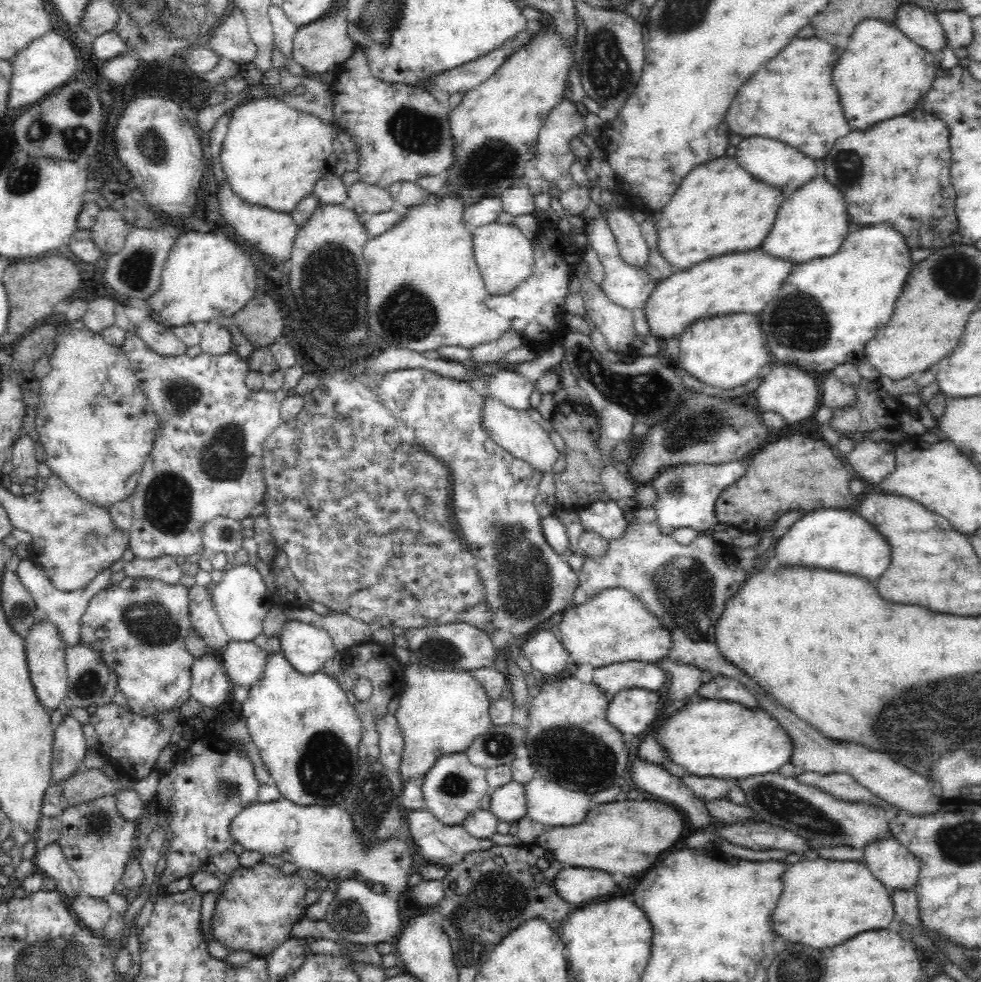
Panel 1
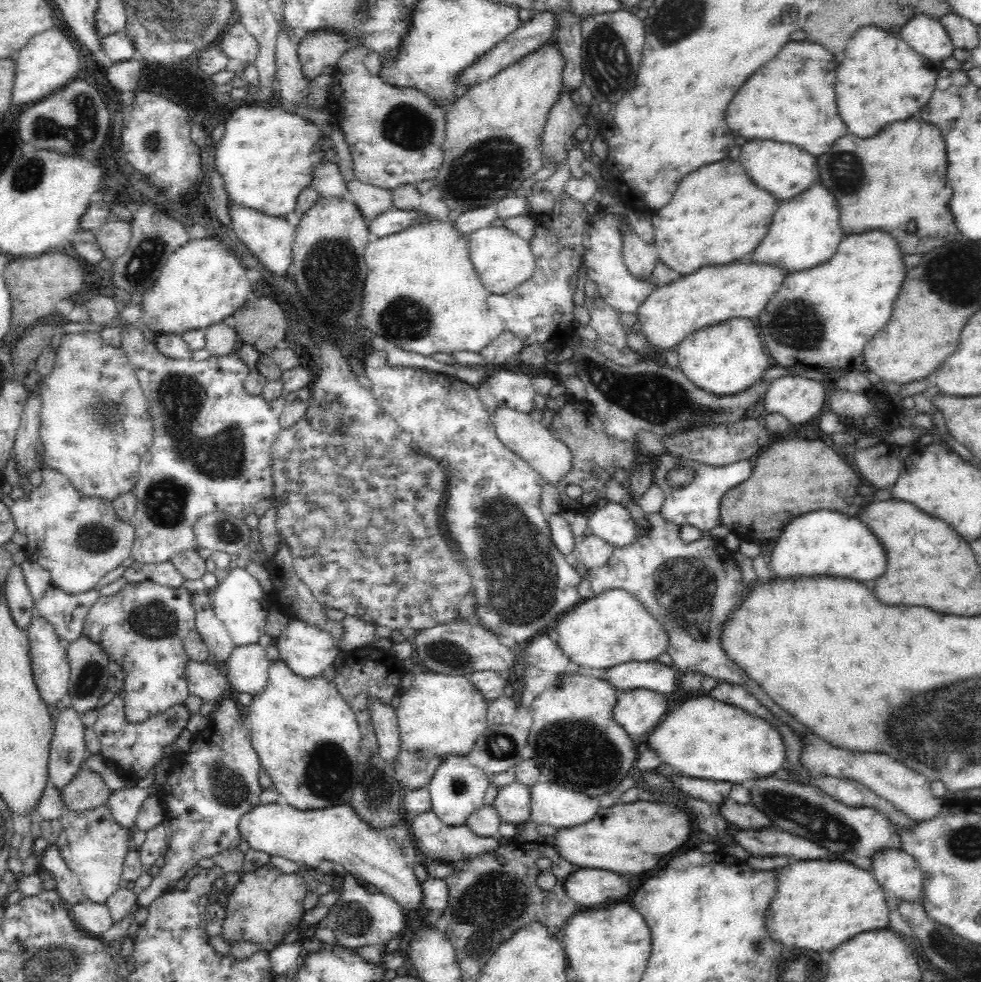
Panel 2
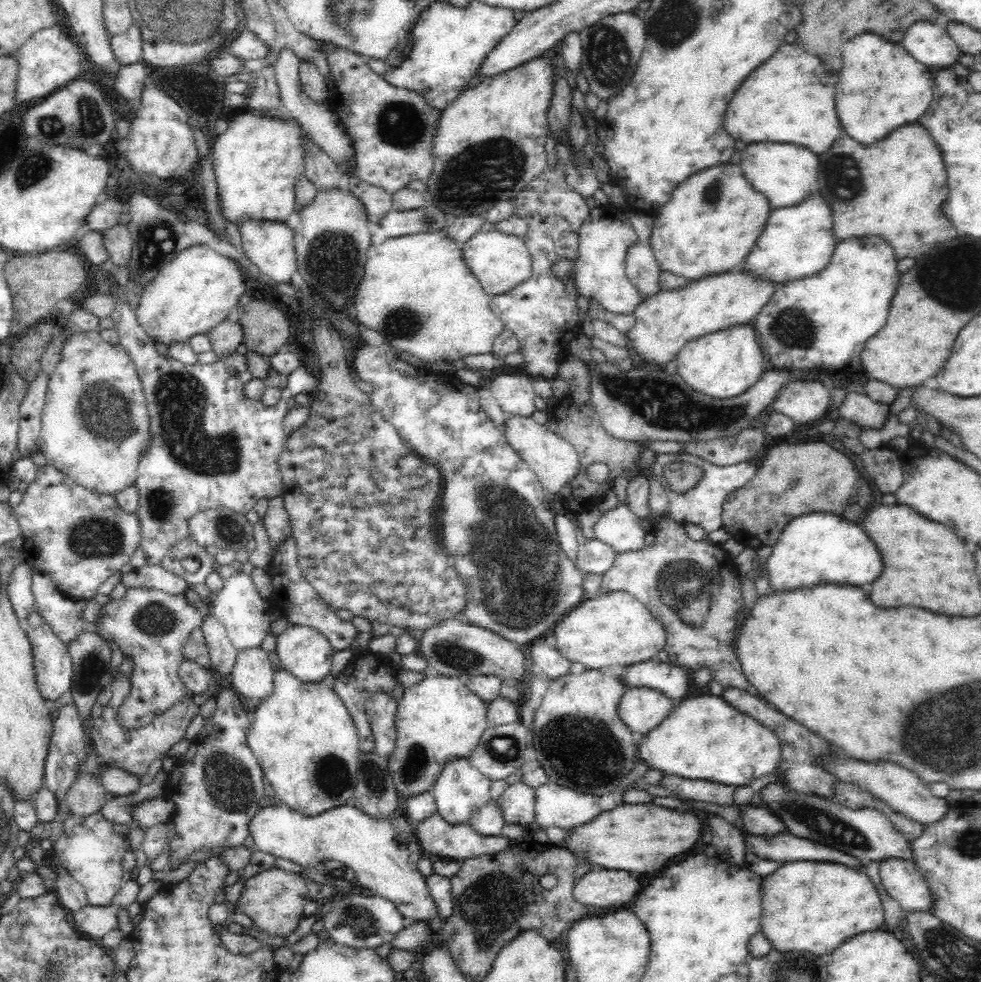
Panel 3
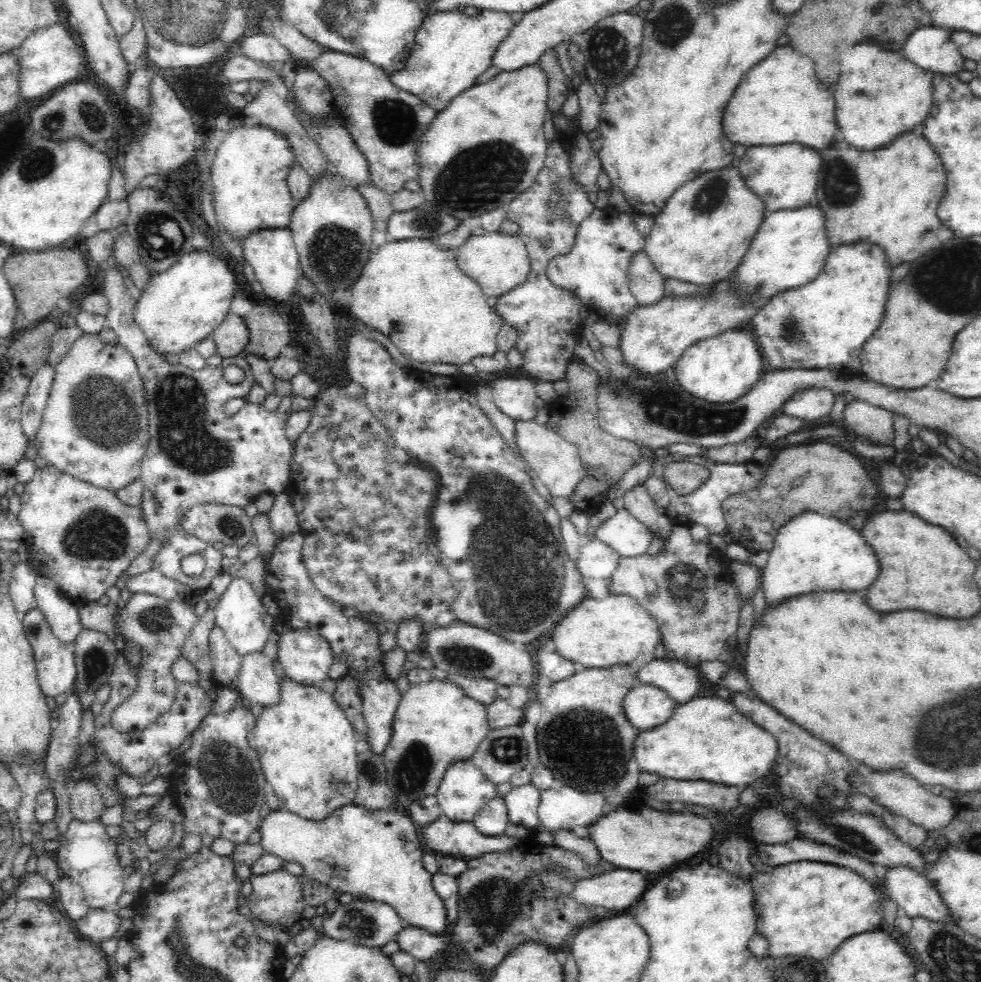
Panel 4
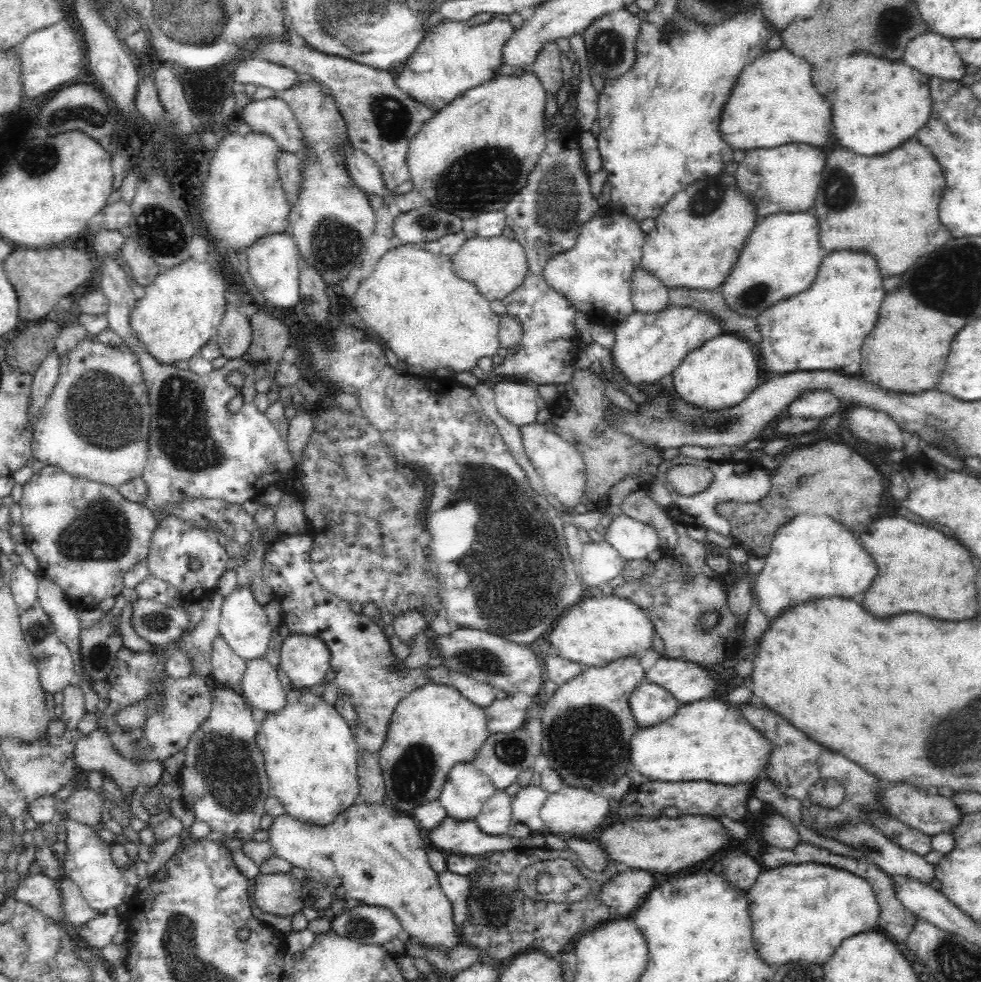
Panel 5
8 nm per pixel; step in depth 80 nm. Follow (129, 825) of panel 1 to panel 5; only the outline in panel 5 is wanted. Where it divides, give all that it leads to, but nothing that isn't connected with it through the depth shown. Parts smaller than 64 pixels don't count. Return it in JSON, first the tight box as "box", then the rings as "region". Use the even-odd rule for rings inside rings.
{"box":[61,817,126,913],"region":[[[69,817],[66,820],[66,828],[66,850],[64,858],[61,858],[62,876],[78,884],[82,896],[93,910],[104,913],[120,906],[124,898],[126,881],[123,878],[123,869],[116,866],[113,861],[112,843],[106,843],[100,838],[100,829],[75,822]]]}

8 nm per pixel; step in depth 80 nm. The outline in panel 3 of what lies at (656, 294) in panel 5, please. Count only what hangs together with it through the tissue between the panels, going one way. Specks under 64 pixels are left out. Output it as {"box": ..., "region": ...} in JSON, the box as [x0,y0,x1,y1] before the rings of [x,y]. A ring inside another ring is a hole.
{"box":[625,242,660,298],"region":[[[634,242],[626,250],[625,273],[630,282],[638,288],[642,296],[648,298],[660,290],[658,274],[660,265],[655,259],[649,244]]]}

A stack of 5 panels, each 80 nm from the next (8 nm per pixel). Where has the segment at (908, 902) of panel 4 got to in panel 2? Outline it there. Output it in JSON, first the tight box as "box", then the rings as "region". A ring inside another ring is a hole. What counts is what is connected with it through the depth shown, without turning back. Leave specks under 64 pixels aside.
{"box":[870,848,922,900],"region":[[[882,848],[870,857],[870,871],[886,894],[901,900],[917,900],[922,896],[922,869],[918,861],[901,848]]]}

